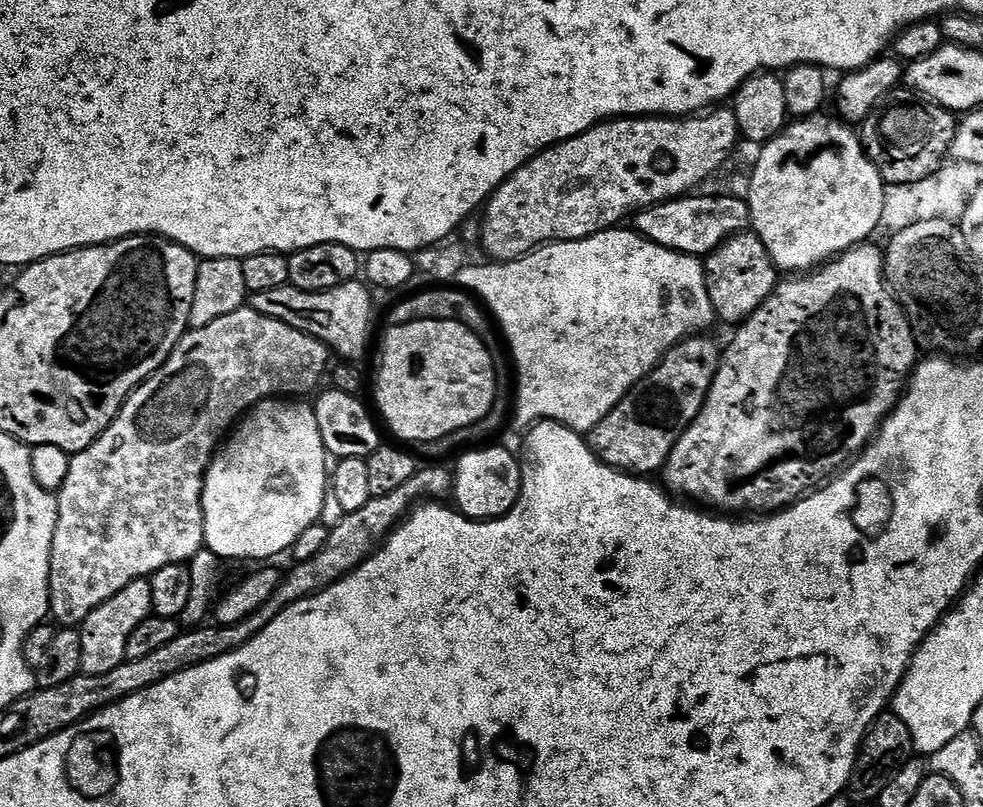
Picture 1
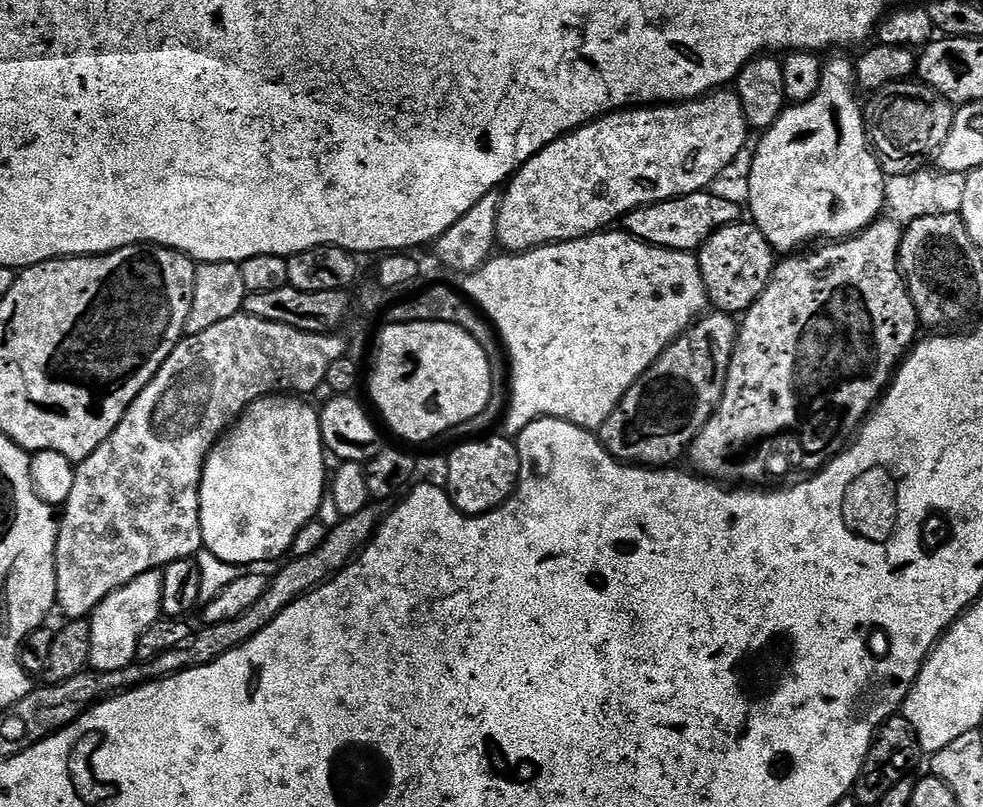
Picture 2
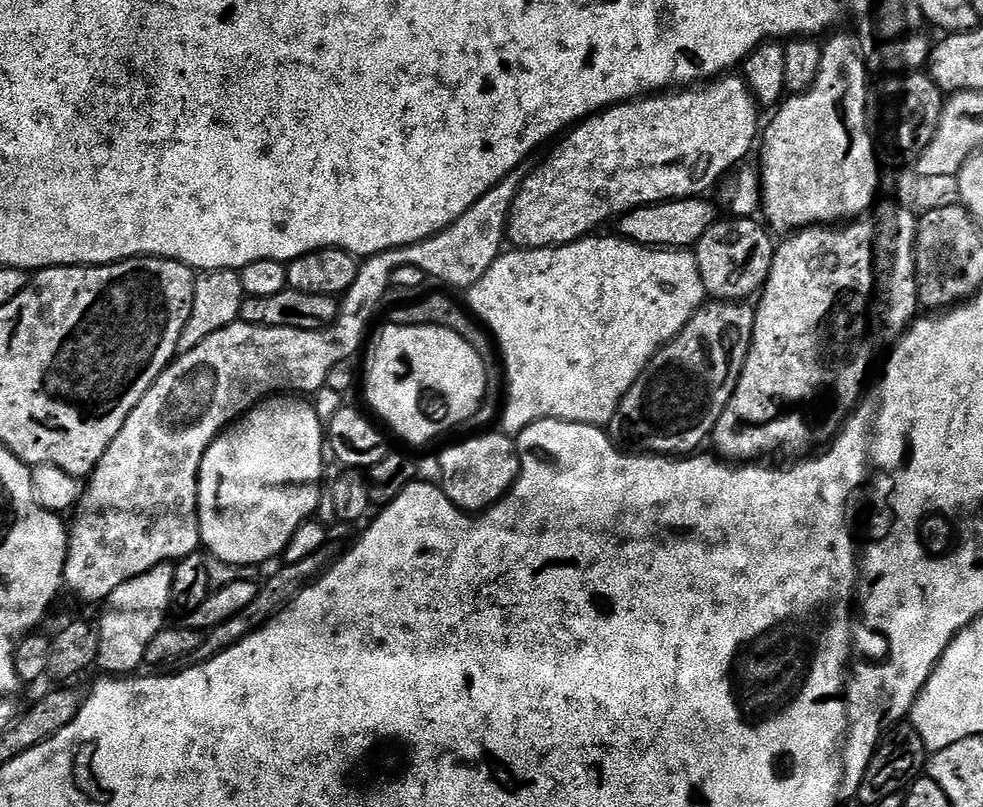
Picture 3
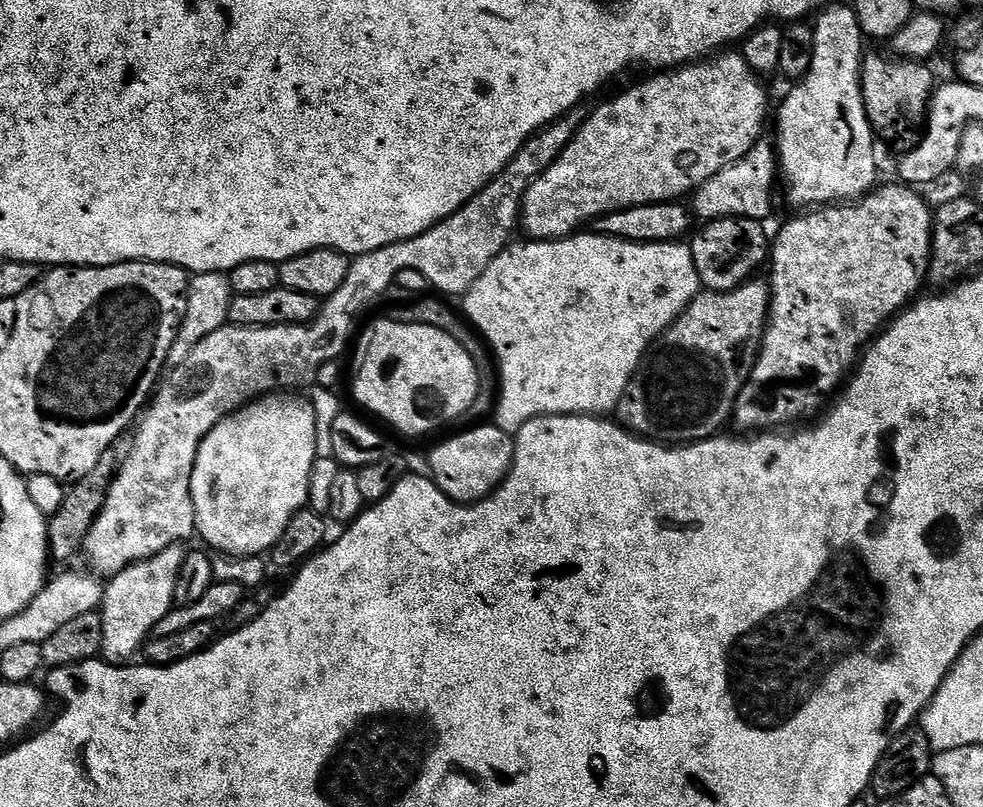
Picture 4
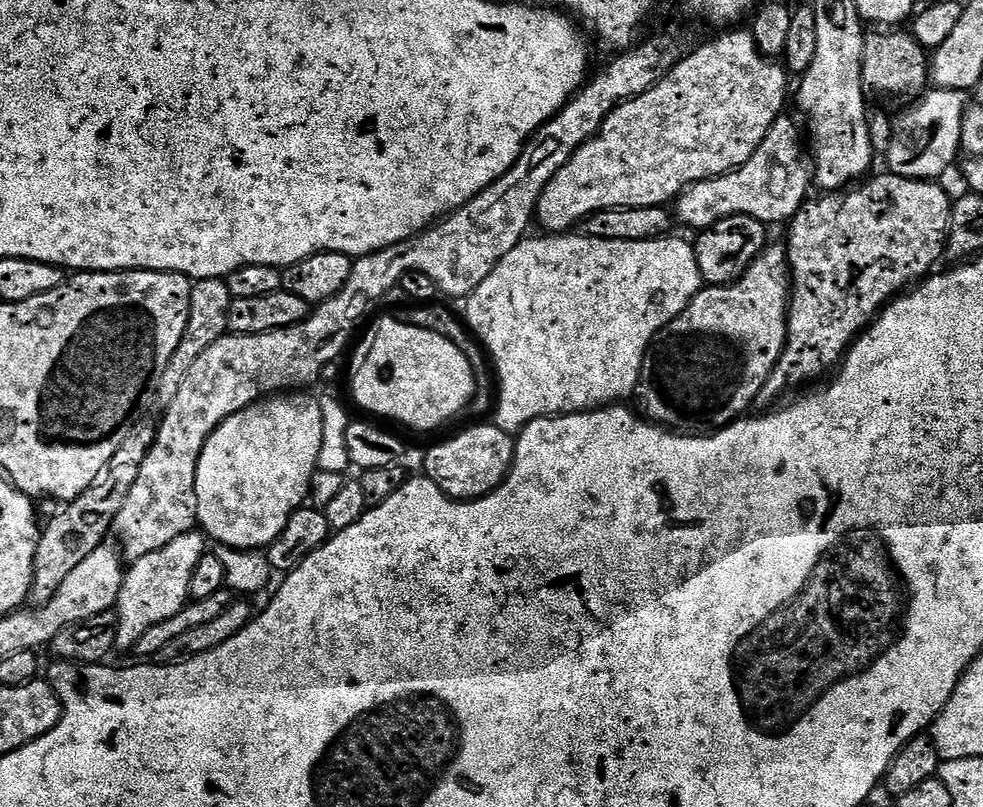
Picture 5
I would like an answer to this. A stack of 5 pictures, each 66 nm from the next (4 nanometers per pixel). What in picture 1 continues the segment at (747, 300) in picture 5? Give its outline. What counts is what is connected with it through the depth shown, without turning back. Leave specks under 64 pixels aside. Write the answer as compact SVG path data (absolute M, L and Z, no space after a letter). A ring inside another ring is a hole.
M697 334L689 336L687 340L675 344L666 355L660 359L660 363L653 368L652 373L645 380L639 380L606 414L598 426L594 426L591 432L587 433L586 439L592 448L595 456L608 464L611 468L619 468L622 472L629 474L652 474L659 473L664 467L665 461L674 450L678 438L692 425L698 418L704 404L707 402L708 391L716 377L716 371L720 368L720 358L722 355L721 345L716 345L708 337L708 334Z

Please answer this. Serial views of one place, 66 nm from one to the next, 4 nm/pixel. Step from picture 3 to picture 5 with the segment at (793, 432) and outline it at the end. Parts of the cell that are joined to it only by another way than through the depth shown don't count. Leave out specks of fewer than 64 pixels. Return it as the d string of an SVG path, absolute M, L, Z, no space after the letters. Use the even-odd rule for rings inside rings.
M873 175L835 194L820 194L817 200L809 199L787 225L790 269L788 341L784 344L780 361L760 392L761 401L778 399L791 384L808 384L819 376L827 377L885 305L909 286L923 281L937 267L935 264L940 255L945 255L952 199L941 190L939 183L883 175Z

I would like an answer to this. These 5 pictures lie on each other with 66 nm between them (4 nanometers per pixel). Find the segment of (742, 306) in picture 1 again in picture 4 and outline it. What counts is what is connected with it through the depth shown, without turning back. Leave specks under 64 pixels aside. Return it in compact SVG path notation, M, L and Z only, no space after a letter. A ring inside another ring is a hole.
M727 216L721 220L709 220L704 229L690 240L694 266L698 270L701 285L710 292L729 292L741 288L757 275L760 267L765 267L770 256L770 236L764 233L765 225L759 220L743 220L740 216Z

